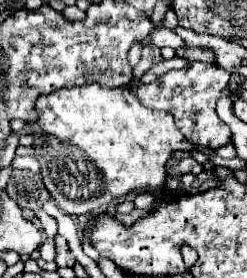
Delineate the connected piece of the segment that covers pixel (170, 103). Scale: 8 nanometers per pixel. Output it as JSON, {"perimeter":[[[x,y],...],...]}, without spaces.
{"perimeter":[[[189,62],[189,68],[185,70],[169,70],[157,82],[141,84],[139,102],[153,110],[167,110],[169,114],[173,114],[177,128],[191,144],[215,150],[231,142],[229,126],[223,124],[215,114],[215,104],[219,94],[223,90],[229,90],[227,82],[229,82],[229,72],[225,72],[223,68],[205,62]]]}

